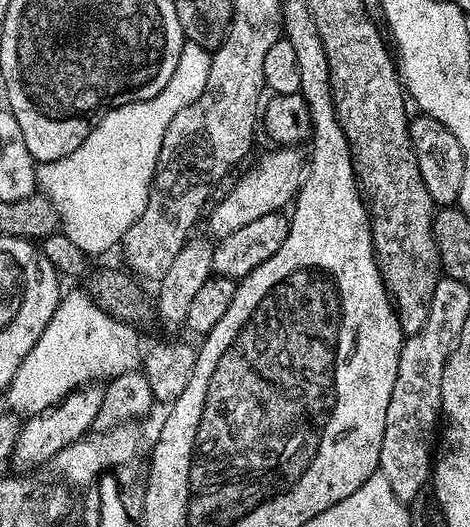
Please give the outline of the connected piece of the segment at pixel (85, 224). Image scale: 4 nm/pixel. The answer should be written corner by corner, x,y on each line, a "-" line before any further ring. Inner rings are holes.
185,42
174,69
174,77
170,77
162,93
146,101
107,111
98,121
96,130
88,134
88,139
82,141
74,153
37,166
39,190
54,205
62,233
88,256
96,257
110,250
115,243
117,246
123,240
126,229
130,229
130,225
142,217
158,165
162,137
166,137
166,129
170,121
174,121
174,113
202,97
206,77
210,77
211,60
212,51
209,48
-
103,131
148,131
148,147
127,147
116,139
100,139

